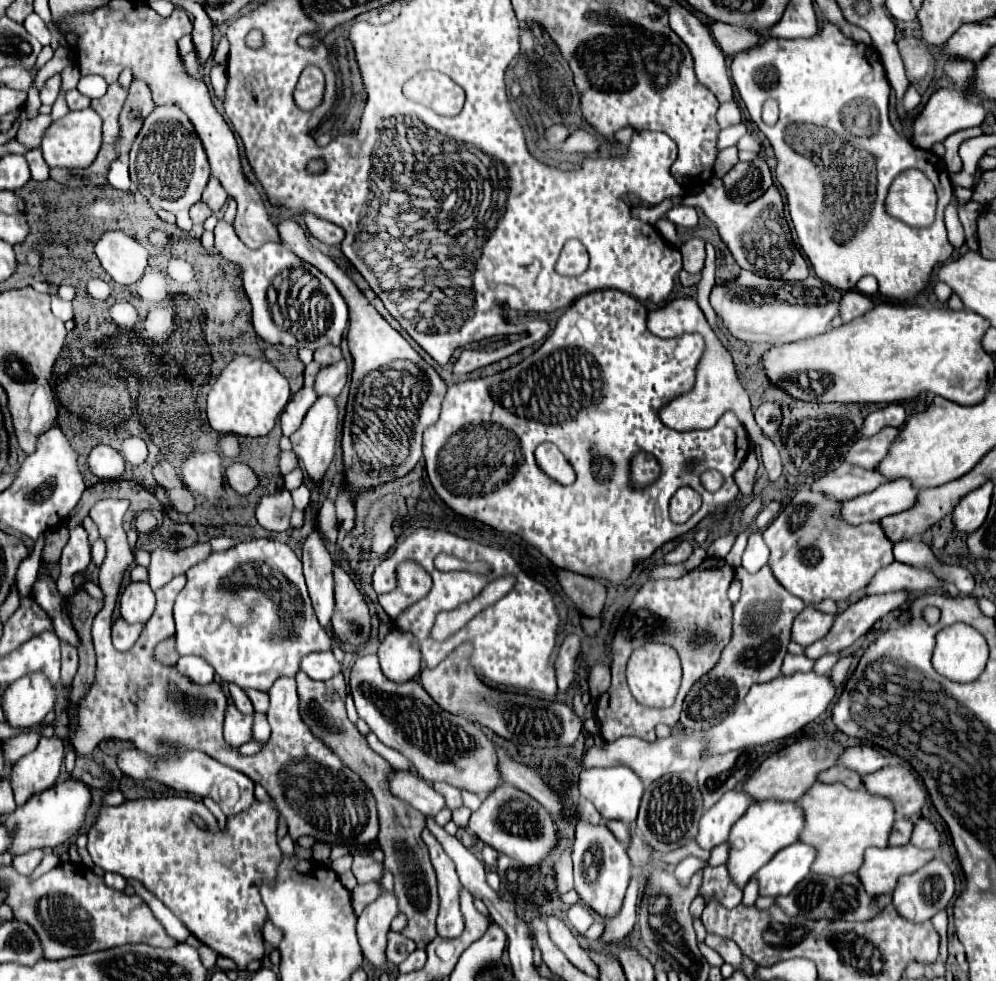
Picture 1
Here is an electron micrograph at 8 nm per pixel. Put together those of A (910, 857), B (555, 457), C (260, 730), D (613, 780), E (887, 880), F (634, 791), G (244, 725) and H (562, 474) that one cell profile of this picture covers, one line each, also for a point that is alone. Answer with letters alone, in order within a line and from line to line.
A E
B H
C
D F
G

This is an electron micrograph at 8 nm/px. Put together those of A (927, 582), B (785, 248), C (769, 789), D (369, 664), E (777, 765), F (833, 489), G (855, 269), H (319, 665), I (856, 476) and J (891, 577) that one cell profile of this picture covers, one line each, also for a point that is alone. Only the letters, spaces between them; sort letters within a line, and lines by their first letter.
A J
B
C E
D
F I
G
H

